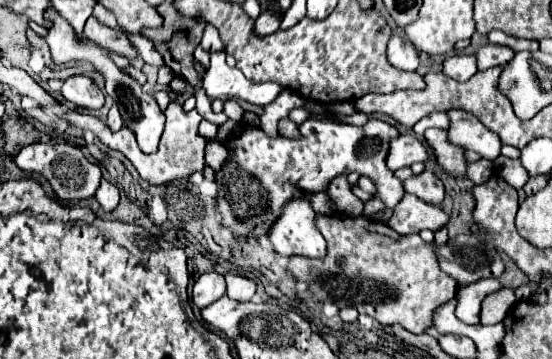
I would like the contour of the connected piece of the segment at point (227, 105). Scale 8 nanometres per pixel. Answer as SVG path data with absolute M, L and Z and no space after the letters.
M224 100L224 114L230 118L230 120L240 120L244 110L240 108L240 104L236 100Z

